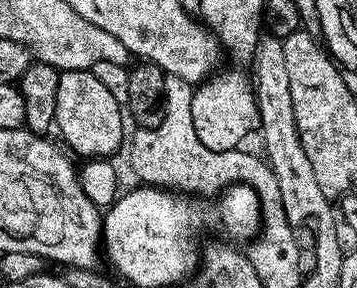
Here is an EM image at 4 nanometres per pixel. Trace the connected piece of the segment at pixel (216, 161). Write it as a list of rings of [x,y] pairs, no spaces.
[[[165,75],[162,101],[164,117],[158,127],[139,127],[134,134],[134,146],[130,151],[130,162],[133,163],[134,171],[145,185],[179,190],[197,197],[215,197],[234,184],[249,184],[260,199],[260,228],[266,228],[268,220],[268,236],[262,242],[262,248],[254,246],[254,252],[246,252],[246,255],[256,258],[258,254],[266,254],[266,242],[278,242],[282,224],[288,224],[278,194],[278,178],[274,178],[272,169],[259,155],[256,157],[254,153],[244,152],[240,148],[221,152],[206,150],[206,146],[198,142],[198,134],[194,134],[194,122],[190,118],[193,91],[193,85],[182,78]]]

